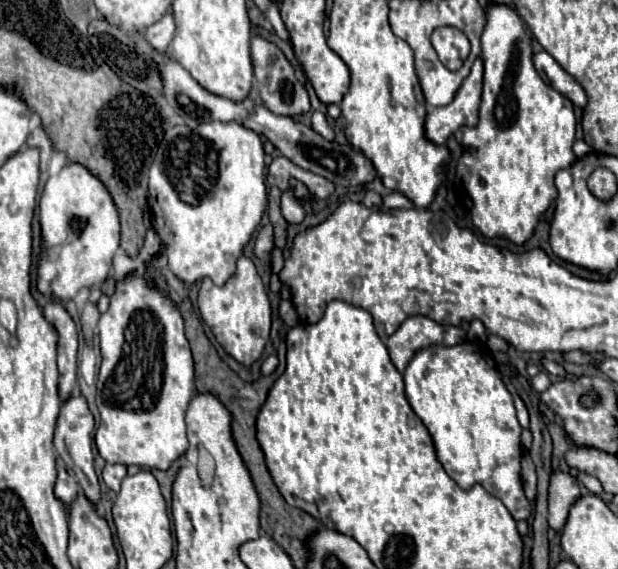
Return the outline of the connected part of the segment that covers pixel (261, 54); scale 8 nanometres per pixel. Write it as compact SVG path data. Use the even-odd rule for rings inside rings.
M254 37L250 47L252 47L252 61L254 61L254 89L258 91L264 105L276 115L296 117L296 115L308 113L310 111L308 91L296 79L294 69L290 65L290 61L284 57L284 53L274 43L270 43L270 41L262 39L262 37Z

